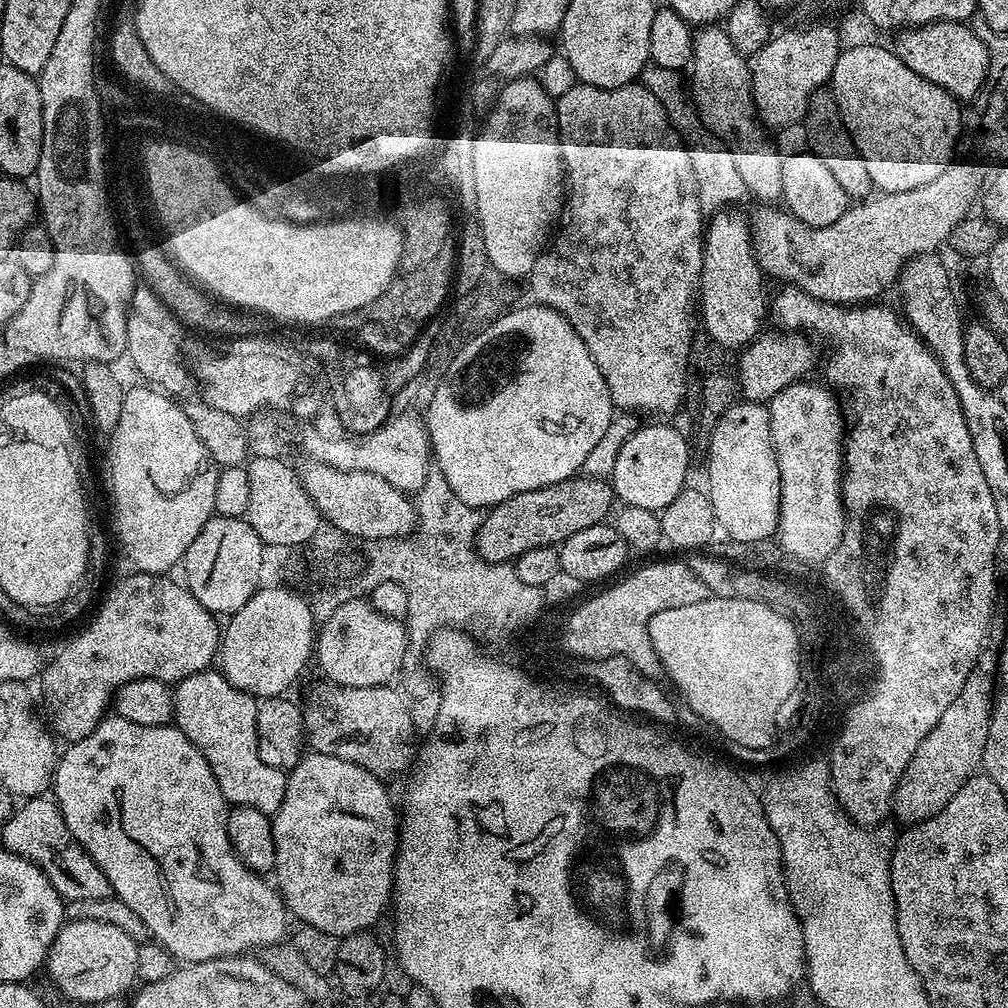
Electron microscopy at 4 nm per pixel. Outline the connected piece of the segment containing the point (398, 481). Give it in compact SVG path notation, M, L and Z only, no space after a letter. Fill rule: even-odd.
M396 414L383 428L377 428L367 436L353 438L340 436L308 436L304 448L317 464L334 466L338 470L362 470L378 474L398 490L415 494L430 471L430 445L425 421L416 414Z

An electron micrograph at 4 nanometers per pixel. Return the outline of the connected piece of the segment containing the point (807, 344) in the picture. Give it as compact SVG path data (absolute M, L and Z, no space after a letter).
M765 331L739 353L740 365L734 375L740 386L740 396L748 402L767 402L776 397L786 386L803 381L816 364L816 348L807 335L799 332Z

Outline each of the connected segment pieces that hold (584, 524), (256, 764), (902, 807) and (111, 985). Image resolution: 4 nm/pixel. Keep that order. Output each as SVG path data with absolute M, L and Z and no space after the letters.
M577 474L571 480L542 486L538 490L526 490L526 494L514 494L514 498L493 504L483 513L476 531L476 552L492 564L507 564L515 561L517 556L526 554L526 550L534 550L538 546L559 546L566 538L570 538L570 534L578 534L578 530L605 523L609 519L608 510L612 504L614 505L614 493L611 483L607 479L599 480L583 474Z
M203 670L185 677L175 685L172 701L174 702L175 727L186 734L186 738L206 758L210 770L214 770L214 778L218 778L218 790L222 790L225 801L229 805L254 806L254 810L273 813L282 802L286 782L285 769L266 766L258 754L258 734L256 733L257 697L246 694L234 686L219 670Z
M985 647L976 669L970 678L966 678L966 686L962 686L962 694L958 694L958 698L946 706L942 718L938 718L938 726L934 726L934 730L922 738L922 746L914 750L914 758L910 758L892 799L892 812L901 820L901 825L922 823L938 814L968 778L977 775L992 717L994 677L997 672L997 649Z
M68 920L61 927L60 933L54 938L54 942L48 946L46 957L46 973L56 983L59 994L66 1000L77 1000L85 1006L90 1002L102 1002L106 998L117 998L123 988L131 989L132 980L137 979L134 966L134 954L137 941L130 938L123 930L109 926L107 922L94 922L93 920Z

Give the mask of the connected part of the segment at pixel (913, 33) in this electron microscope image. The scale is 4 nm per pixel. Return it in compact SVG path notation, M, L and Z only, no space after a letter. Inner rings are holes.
M939 20L933 24L924 24L921 28L906 28L895 33L894 51L914 74L922 74L926 82L934 82L942 90L946 90L957 102L972 100L980 92L984 80L989 79L988 51L974 34L967 23L959 20Z

